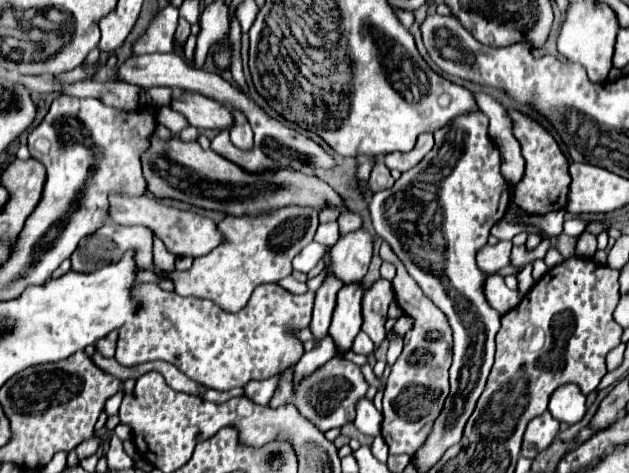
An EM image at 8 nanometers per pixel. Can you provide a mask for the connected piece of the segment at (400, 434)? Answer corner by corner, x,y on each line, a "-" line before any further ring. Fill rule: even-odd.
382,241
380,257
382,261
388,261
396,267
392,287
396,291
398,305
404,309
406,315
414,317
414,327
404,335
404,349
398,361
392,365
390,377
386,381
382,437
390,447
390,455
406,453
414,457
418,447
422,447
422,443
430,435
430,427
440,415
450,391
448,369
452,363
452,329
446,321
446,315
422,293
422,289
414,283
414,279
408,275
402,261
396,259
394,251
386,241

